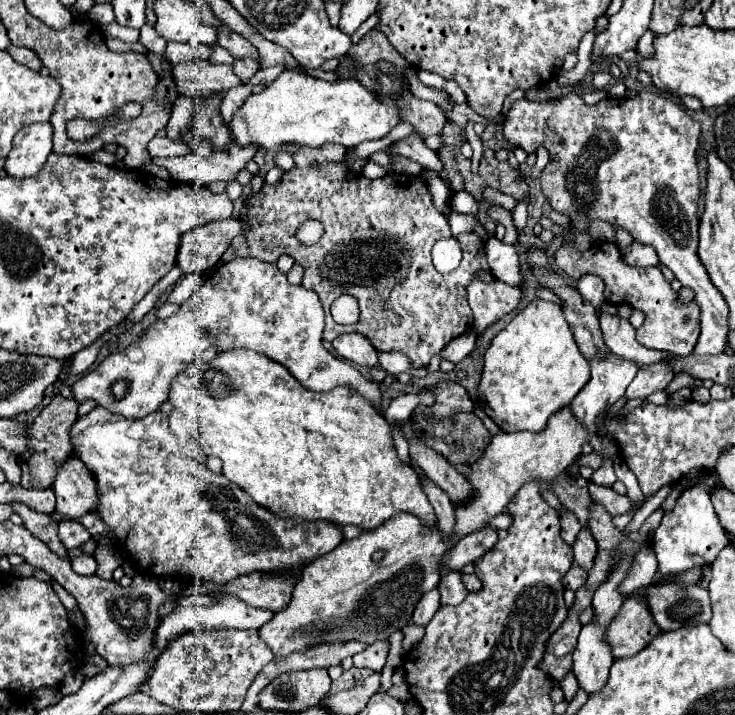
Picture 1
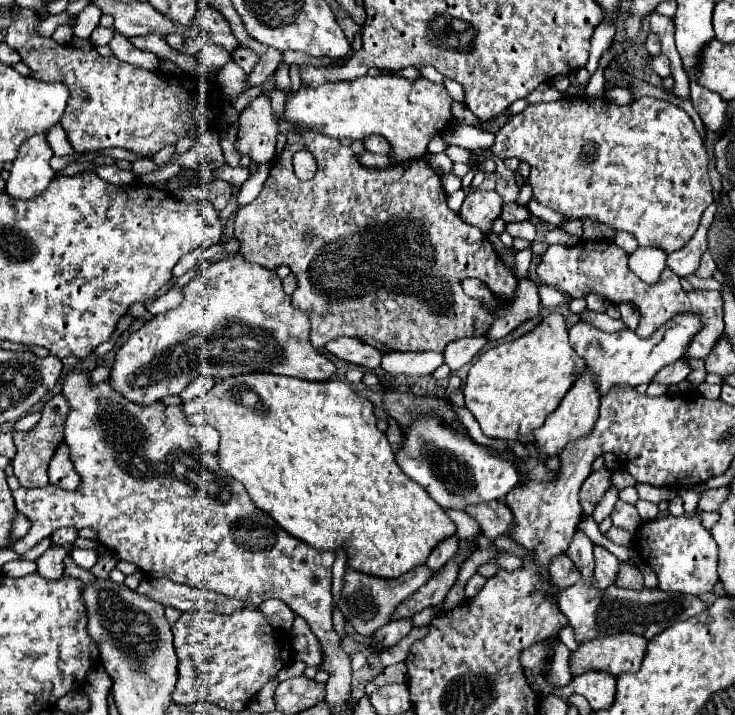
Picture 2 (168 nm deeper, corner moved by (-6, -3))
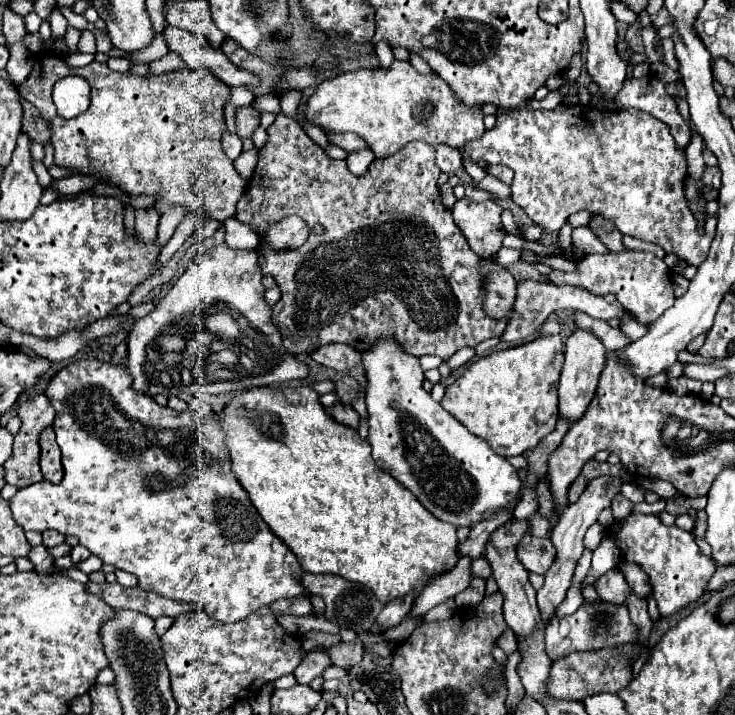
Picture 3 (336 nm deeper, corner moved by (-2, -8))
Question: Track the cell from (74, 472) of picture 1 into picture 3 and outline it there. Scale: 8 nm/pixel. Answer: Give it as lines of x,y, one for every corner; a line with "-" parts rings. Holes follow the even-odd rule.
48,426
46,430
42,430
40,434
40,468
42,468
42,474
46,480
58,484
64,476
62,472
62,462
60,462
60,446
56,444
56,438
54,438
54,430
52,426

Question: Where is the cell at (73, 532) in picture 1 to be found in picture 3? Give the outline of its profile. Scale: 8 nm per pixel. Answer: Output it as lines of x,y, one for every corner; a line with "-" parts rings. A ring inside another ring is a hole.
46,530
46,532
42,532
42,544
44,544
46,548
58,546
58,544
62,544
62,542
64,542
64,534
60,534
60,532
56,532
56,530

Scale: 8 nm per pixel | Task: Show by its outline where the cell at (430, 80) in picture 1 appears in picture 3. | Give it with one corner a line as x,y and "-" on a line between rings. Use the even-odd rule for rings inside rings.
380,41
376,45
375,52
383,68
389,68
396,59
392,54
392,50
386,41

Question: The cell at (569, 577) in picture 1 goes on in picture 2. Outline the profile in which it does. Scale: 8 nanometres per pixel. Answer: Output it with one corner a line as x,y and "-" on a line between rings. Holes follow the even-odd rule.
562,555
562,557
556,557
552,561
550,577
552,577
552,581
556,583
558,589
566,589
566,587
578,583
580,571
578,571
578,567
574,567
574,563
566,555

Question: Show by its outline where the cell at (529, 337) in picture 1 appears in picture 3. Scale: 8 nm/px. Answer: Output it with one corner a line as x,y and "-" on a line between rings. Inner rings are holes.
560,336
538,338
508,350
496,350
472,362
460,378
446,386
440,404
472,434
484,438
498,456
520,456
556,428
558,392
548,376
550,364
560,358
562,352
564,344

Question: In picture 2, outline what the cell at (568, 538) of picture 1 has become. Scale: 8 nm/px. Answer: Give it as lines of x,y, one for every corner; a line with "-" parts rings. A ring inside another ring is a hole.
576,531
566,555
580,569
582,581
576,583
574,587
568,587
568,589
560,591
560,595
558,595
558,607
568,617
568,623
574,627
576,639
580,643
590,641
590,639
598,639
598,637
606,637
606,635
614,635
614,633
620,633
620,631
632,631
632,633
644,635
646,639
652,639
654,635
662,633
664,629
672,627
674,623
682,623
682,621
686,621
694,615
700,615
702,611
708,611
710,603
702,601
696,595
666,593
658,587
640,589
640,591
620,589
616,585
612,585
604,591
598,591
598,589
590,587
592,559
594,559
592,549
594,549
594,543
588,539
588,535
584,535
582,531

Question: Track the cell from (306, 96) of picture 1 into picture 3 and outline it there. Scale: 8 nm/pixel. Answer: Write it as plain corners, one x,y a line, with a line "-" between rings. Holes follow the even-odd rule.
396,60
390,68
360,68
324,80
310,96
306,120
324,130
356,132
366,140
376,158
392,156
412,140
422,140
432,146
444,144
462,154
464,170
473,180
482,180
488,175
466,156
466,142
478,140
484,134
482,108
464,106
438,74
420,74
410,62

